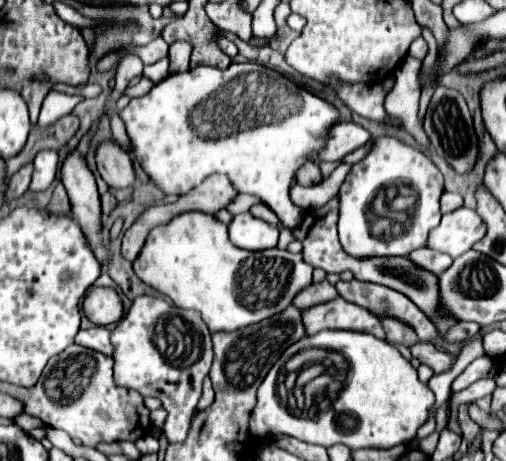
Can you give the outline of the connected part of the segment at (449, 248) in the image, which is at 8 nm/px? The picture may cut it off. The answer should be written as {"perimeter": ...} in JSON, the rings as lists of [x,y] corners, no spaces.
{"perimeter":[[[458,208],[450,214],[442,216],[442,222],[434,232],[430,232],[428,246],[440,252],[458,258],[466,250],[470,250],[478,240],[486,236],[486,224],[472,208]]]}

